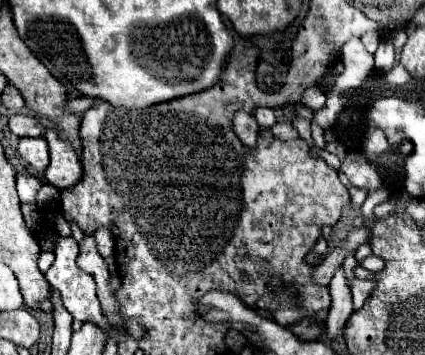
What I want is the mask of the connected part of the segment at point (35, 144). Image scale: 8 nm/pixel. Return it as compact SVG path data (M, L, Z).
M24 137L20 139L18 143L18 153L20 157L36 171L36 173L44 173L44 169L48 167L50 163L50 157L48 157L48 145L44 141L44 137Z

